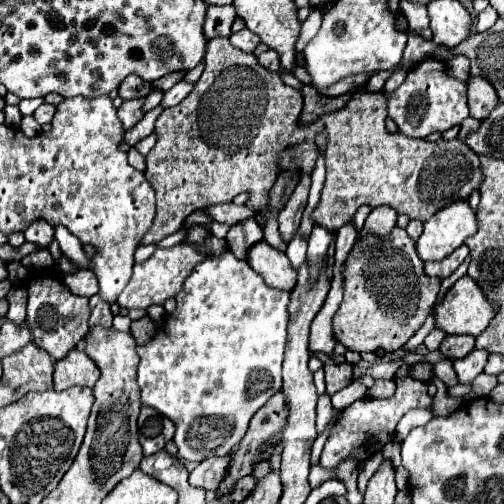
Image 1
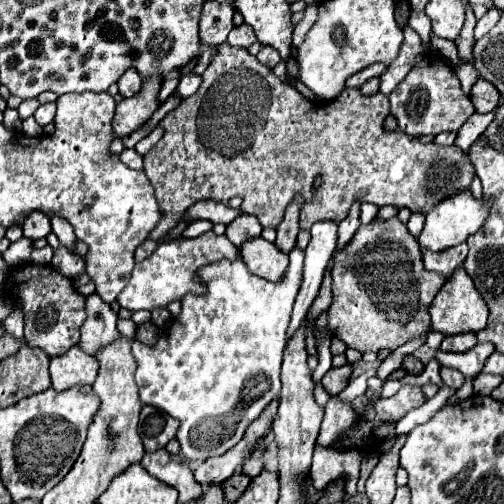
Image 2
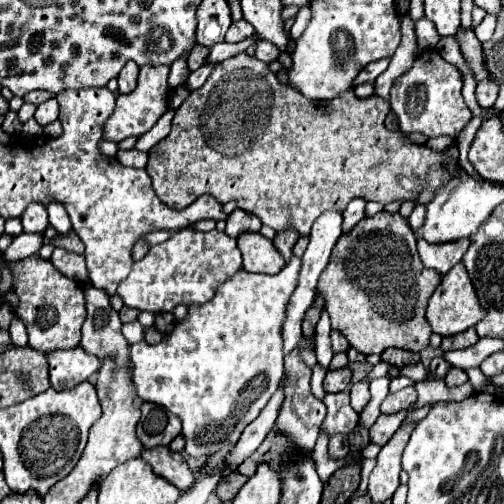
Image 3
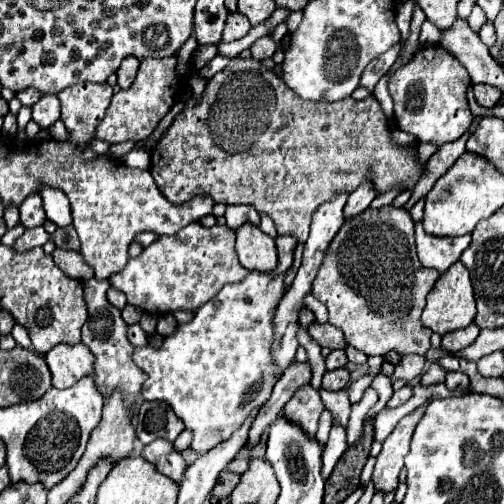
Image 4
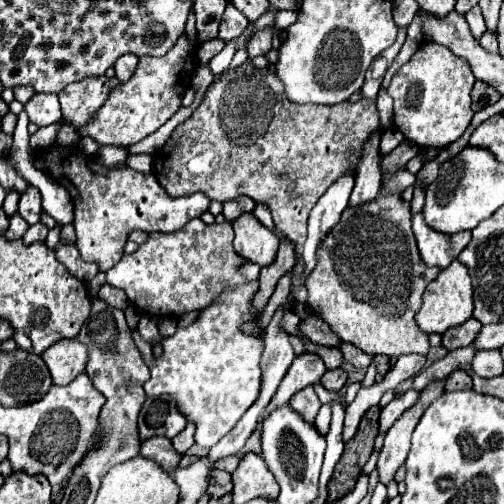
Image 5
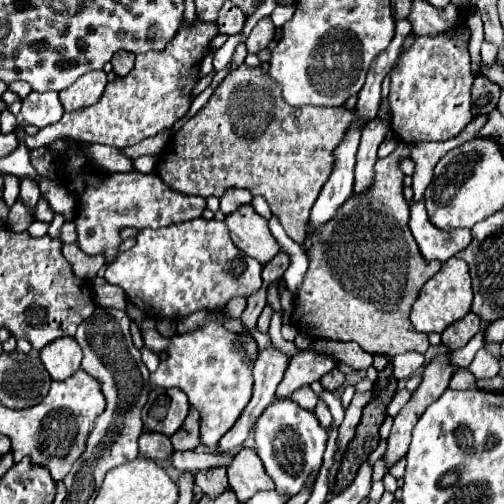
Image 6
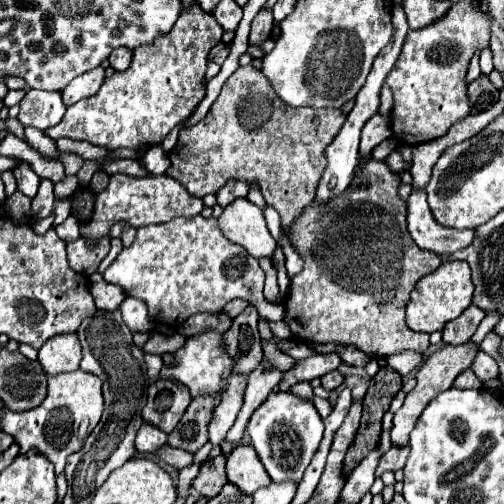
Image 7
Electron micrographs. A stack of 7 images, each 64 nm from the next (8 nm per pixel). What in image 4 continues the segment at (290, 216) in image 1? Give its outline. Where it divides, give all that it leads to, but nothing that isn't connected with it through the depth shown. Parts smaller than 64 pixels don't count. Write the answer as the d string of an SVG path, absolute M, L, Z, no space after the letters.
M276 236L276 246L278 246L278 266L272 272L268 272L270 276L280 276L292 266L296 240L292 240L292 236Z

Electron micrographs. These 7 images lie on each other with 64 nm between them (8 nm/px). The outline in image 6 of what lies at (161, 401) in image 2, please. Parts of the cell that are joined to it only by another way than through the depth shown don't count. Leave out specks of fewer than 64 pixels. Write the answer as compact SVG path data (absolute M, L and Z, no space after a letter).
M210 318L202 328L190 334L176 334L168 348L168 360L150 374L152 386L178 386L186 392L191 408L202 414L202 444L214 448L220 438L238 420L248 396L252 394L252 362L236 346L236 336L228 332L216 318Z

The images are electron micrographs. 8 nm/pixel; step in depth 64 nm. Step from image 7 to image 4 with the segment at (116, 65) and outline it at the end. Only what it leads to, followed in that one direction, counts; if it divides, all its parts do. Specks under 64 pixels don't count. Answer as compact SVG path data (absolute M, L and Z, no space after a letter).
M126 56L122 60L120 68L116 70L116 74L118 74L118 86L120 88L128 88L134 82L136 72L138 72L138 64L140 64L140 60L136 60L134 56Z

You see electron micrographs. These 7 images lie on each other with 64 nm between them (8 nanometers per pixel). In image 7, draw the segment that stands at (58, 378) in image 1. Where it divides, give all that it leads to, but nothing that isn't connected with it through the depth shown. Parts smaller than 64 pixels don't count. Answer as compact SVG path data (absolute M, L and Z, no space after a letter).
M76 332L70 334L56 334L44 342L38 350L38 362L42 364L44 372L60 374L60 372L74 372L82 360L82 348Z

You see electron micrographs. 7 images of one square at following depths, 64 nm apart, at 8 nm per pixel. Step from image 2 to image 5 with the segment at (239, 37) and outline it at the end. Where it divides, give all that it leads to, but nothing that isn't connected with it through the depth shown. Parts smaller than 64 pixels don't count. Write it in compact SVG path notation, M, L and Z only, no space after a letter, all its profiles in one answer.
M228 4L224 10L224 16L222 16L222 22L220 22L218 38L228 42L228 40L240 36L246 26L248 26L248 20L244 20L242 12L234 4Z

